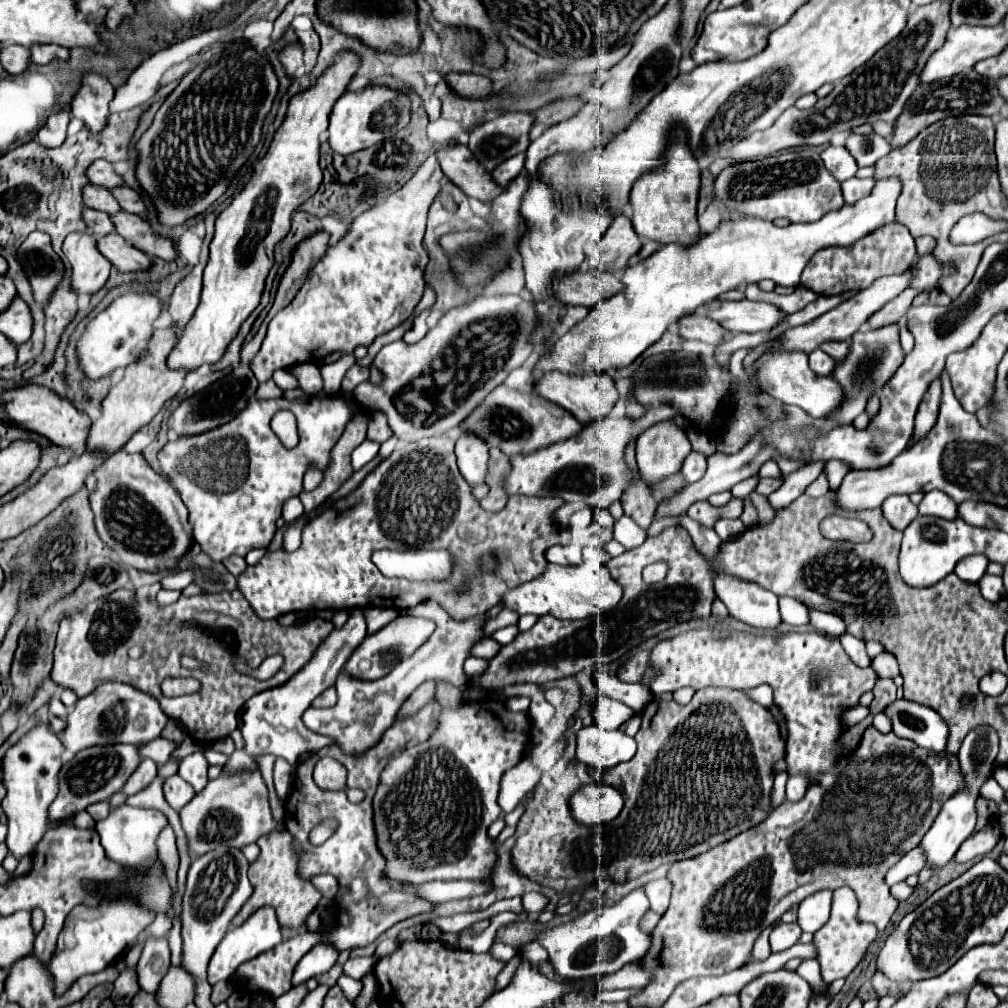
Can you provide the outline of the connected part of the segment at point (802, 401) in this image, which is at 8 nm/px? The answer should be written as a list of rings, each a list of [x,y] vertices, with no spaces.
[[[771,351],[765,353],[761,359],[755,361],[757,367],[757,381],[761,383],[761,389],[775,397],[779,403],[785,405],[797,405],[801,407],[807,415],[815,419],[825,419],[825,415],[831,415],[841,407],[841,385],[833,377],[821,377],[815,371],[809,369],[807,365],[807,355],[801,351]]]

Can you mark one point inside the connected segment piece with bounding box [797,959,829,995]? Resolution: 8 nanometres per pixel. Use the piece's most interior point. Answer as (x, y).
(809, 968)

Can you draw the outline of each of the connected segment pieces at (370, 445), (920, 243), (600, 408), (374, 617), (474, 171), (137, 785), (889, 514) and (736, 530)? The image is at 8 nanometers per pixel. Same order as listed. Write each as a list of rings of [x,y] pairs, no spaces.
[[[365,439],[359,447],[355,447],[355,451],[353,451],[353,455],[351,455],[351,465],[353,465],[353,469],[357,471],[357,469],[361,469],[365,463],[369,463],[377,453],[379,453],[379,443],[375,443],[375,441],[369,441],[369,439]]]
[[[923,235],[923,237],[915,239],[915,245],[917,245],[917,253],[929,253],[929,251],[935,249],[937,239],[931,237],[931,235]]]
[[[547,371],[543,373],[543,377],[533,385],[533,391],[539,393],[541,397],[561,405],[563,409],[567,409],[571,415],[575,415],[575,419],[579,419],[581,423],[589,423],[589,421],[597,421],[603,419],[613,405],[619,399],[619,393],[613,385],[613,379],[605,373],[587,373],[587,375],[565,375],[559,371]]]
[[[369,607],[365,609],[365,619],[367,619],[367,633],[375,633],[387,623],[391,623],[393,617],[397,617],[397,611],[393,609],[381,609],[381,607]]]
[[[445,141],[437,145],[435,155],[441,163],[445,177],[449,177],[467,197],[489,203],[489,199],[497,197],[503,191],[503,187],[499,187],[491,179],[491,175],[485,173],[477,159],[473,159],[467,145]]]
[[[143,759],[141,767],[137,767],[137,771],[133,771],[133,775],[129,777],[129,783],[125,783],[123,791],[127,795],[133,795],[141,789],[145,789],[157,775],[157,763],[153,759]]]
[[[889,495],[881,509],[889,525],[893,525],[899,531],[903,531],[917,517],[917,507],[907,495]]]
[[[721,519],[715,523],[715,531],[723,541],[731,541],[731,539],[739,537],[745,531],[745,527],[739,519]]]

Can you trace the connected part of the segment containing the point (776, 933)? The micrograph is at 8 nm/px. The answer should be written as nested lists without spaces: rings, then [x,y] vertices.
[[[779,921],[771,935],[769,935],[769,941],[771,941],[771,951],[773,953],[779,953],[783,949],[789,949],[791,945],[795,945],[801,937],[801,927],[797,923],[783,923]]]

